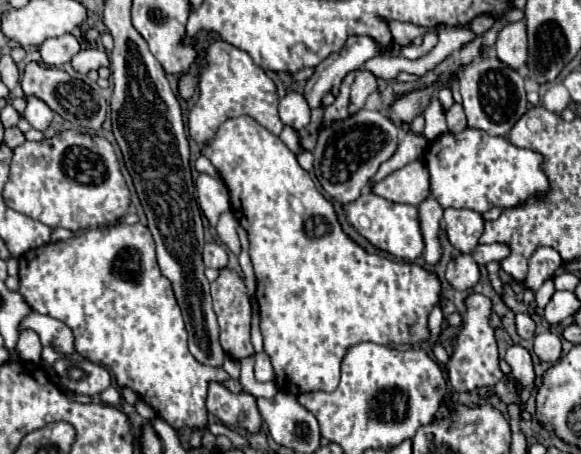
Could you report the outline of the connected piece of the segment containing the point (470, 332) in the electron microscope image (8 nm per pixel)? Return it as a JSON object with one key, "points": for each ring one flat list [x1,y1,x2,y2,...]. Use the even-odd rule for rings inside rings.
{"points":[[472,294,466,298,466,308,468,310,464,314,464,322,458,330,456,342,452,346,452,356,448,360,448,380,456,392,472,392,478,388,496,386,500,380,504,380,504,372,498,366,498,348,490,324,490,300,482,294]]}

